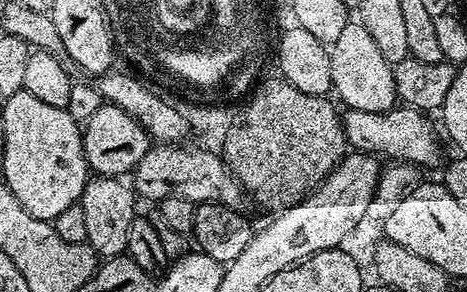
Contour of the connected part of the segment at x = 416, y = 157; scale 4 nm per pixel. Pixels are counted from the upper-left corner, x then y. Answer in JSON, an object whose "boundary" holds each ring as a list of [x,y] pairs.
{"boundary":[[[401,104],[383,112],[346,109],[341,114],[341,124],[345,127],[345,141],[354,151],[380,156],[382,159],[389,158],[385,160],[393,162],[410,162],[412,166],[428,168],[437,161],[440,163],[442,158],[441,142],[437,139],[432,124],[425,118],[428,117],[422,111]]]}

